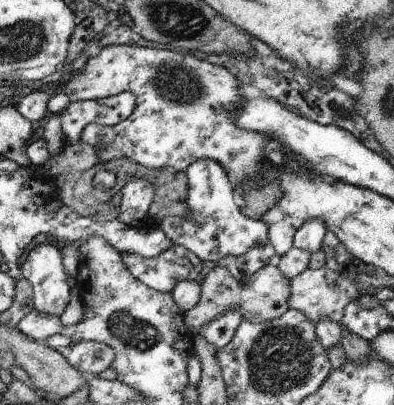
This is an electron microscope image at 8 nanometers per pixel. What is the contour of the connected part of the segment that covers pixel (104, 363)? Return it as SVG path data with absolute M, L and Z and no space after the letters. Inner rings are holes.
M82 341L74 347L68 347L66 361L70 367L76 367L82 373L104 375L106 369L114 363L114 349L106 343L96 341Z

